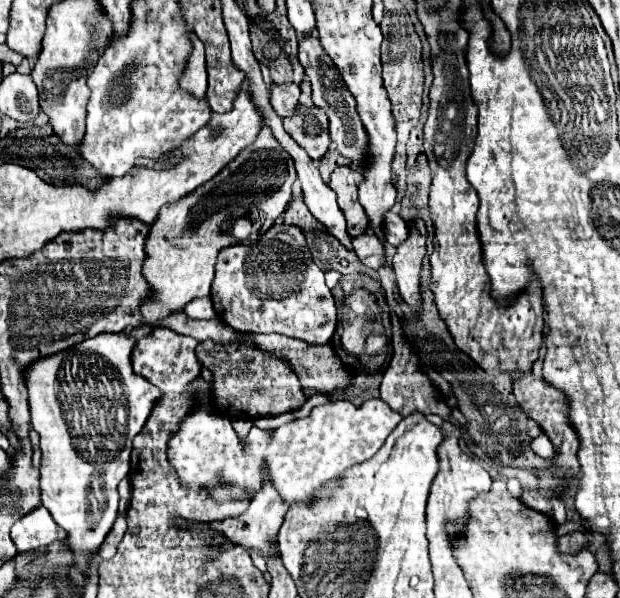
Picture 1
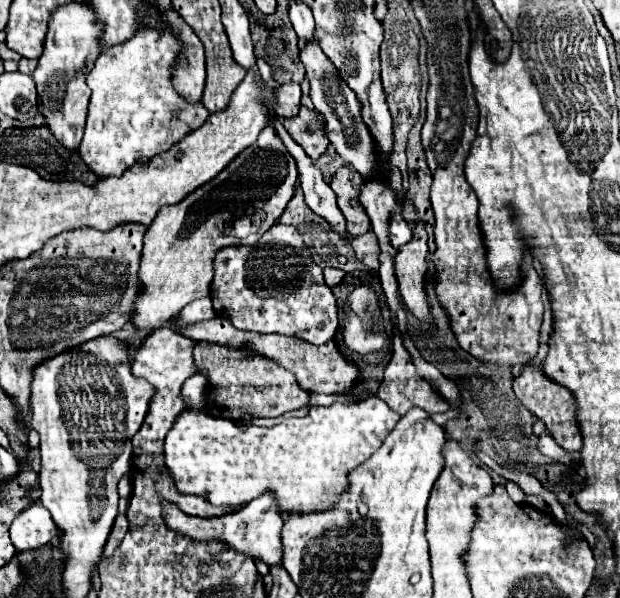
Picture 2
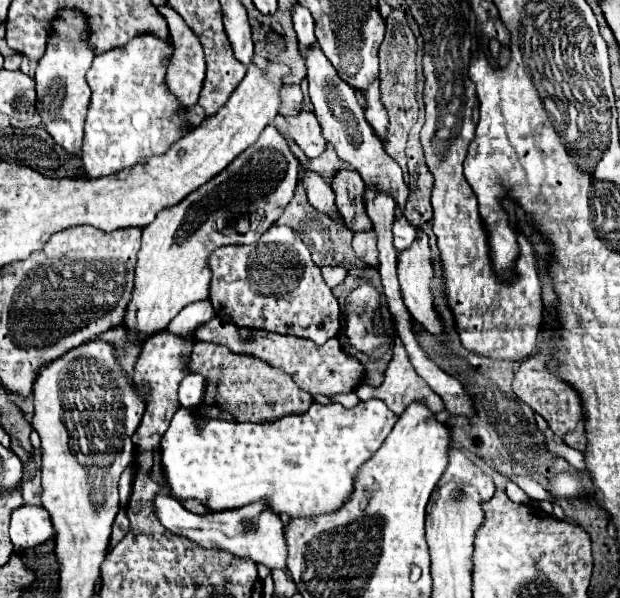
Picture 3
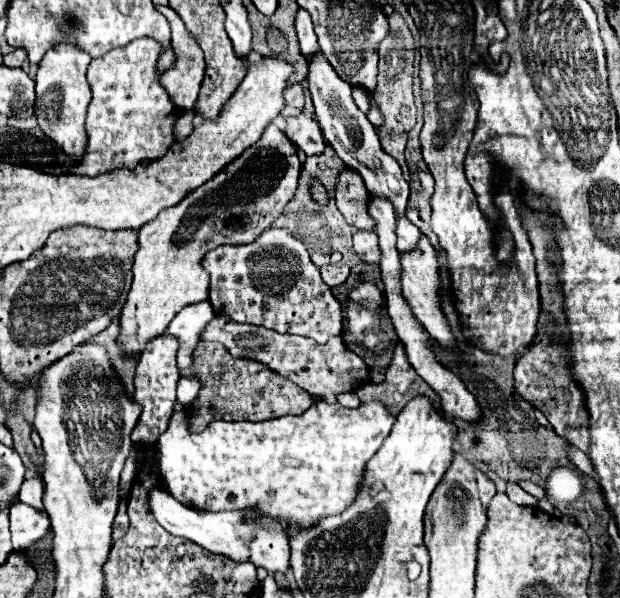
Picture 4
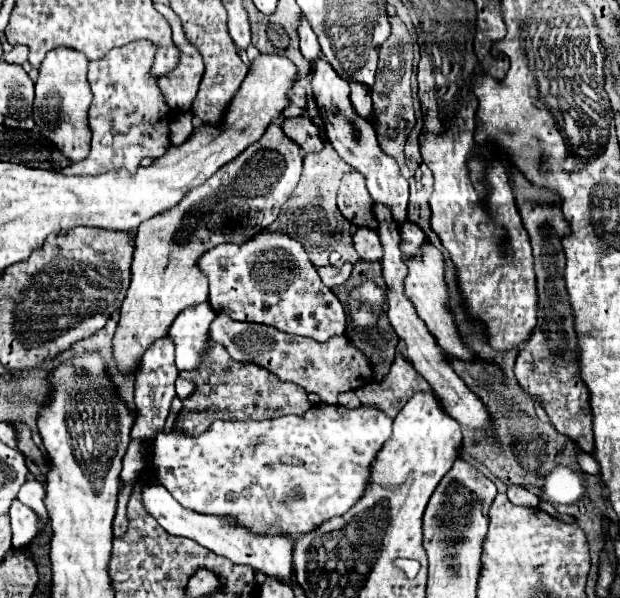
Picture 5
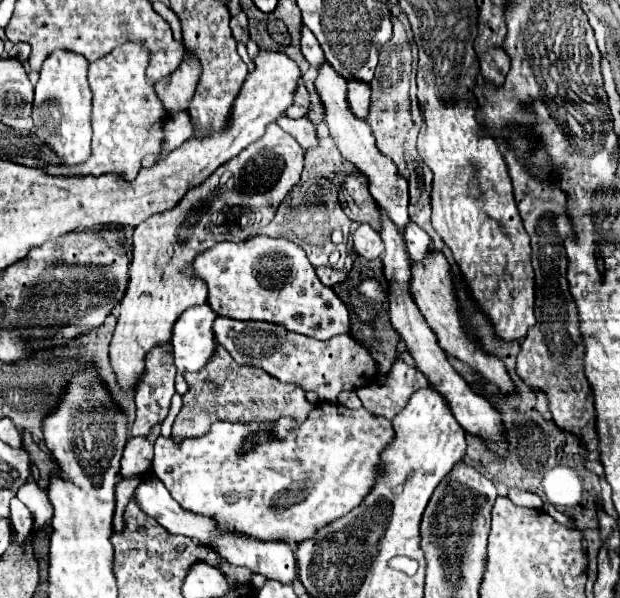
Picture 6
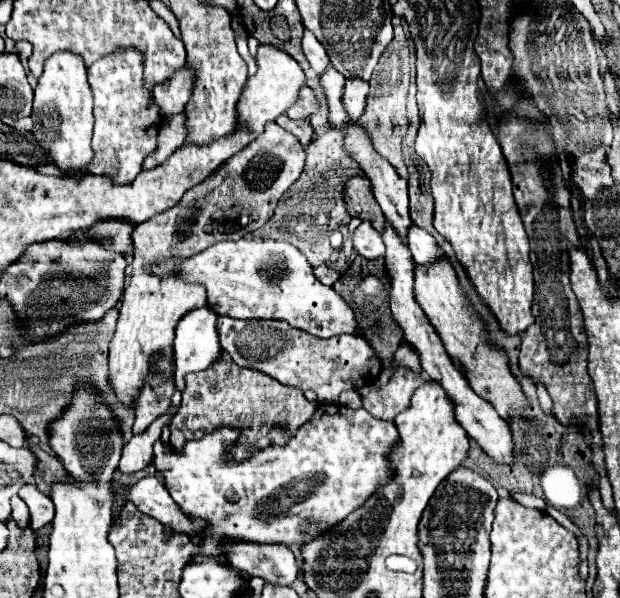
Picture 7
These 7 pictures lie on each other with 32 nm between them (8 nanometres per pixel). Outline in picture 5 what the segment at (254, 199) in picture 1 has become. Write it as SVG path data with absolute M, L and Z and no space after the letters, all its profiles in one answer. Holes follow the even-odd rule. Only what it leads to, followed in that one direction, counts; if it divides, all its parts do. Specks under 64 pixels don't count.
M270 124L264 136L256 144L248 146L236 160L232 160L232 164L226 164L202 186L188 192L188 196L184 196L184 200L180 200L180 204L176 204L174 208L164 210L160 212L160 216L154 216L152 220L140 224L134 236L136 252L132 262L132 284L120 308L120 322L114 336L114 356L124 372L138 368L146 348L154 340L168 336L168 328L172 320L184 308L208 300L208 278L200 272L198 258L218 244L248 242L258 232L268 228L278 218L286 200L292 196L300 180L300 172L302 172L300 146L294 140L290 140L280 126Z

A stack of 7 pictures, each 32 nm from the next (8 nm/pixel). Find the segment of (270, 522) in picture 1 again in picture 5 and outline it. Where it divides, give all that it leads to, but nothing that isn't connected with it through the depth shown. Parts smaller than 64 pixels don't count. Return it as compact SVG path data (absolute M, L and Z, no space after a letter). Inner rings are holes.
M152 482L144 486L142 490L142 500L144 508L148 514L152 514L166 532L174 536L184 536L200 546L216 552L218 556L224 556L232 560L234 564L248 564L254 570L264 570L272 578L282 578L284 582L292 574L292 542L286 536L260 536L254 532L248 532L246 528L240 528L232 516L214 516L214 514L200 514L200 512L190 512L188 508L180 506L172 494L160 484Z

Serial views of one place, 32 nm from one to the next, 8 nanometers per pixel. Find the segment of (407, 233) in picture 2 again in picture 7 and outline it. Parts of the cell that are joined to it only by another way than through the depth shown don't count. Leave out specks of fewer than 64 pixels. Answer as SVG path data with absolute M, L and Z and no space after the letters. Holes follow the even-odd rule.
M412 224L412 228L408 228L408 248L412 252L412 258L416 264L432 264L436 262L440 256L444 256L444 252L436 246L436 240L422 228L418 228L416 224Z

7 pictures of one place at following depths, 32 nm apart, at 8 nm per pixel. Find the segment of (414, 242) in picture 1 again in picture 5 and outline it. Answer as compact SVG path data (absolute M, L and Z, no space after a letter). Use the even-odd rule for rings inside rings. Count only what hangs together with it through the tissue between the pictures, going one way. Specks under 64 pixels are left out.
M430 242L424 244L424 248L420 250L420 256L406 256L404 258L408 264L408 276L406 276L406 284L404 284L404 294L408 296L408 300L412 300L420 320L426 324L426 328L430 330L430 334L436 338L438 346L446 352L450 352L452 356L470 362L472 360L472 352L464 346L464 342L458 338L456 334L456 326L454 320L446 308L448 302L448 292L446 292L446 282L444 282L444 260L438 248L434 248Z

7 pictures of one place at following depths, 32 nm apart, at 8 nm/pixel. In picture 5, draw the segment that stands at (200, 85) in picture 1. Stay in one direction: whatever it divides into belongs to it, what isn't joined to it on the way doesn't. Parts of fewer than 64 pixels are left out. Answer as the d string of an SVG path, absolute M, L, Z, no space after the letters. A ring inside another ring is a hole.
M154 4L154 6L170 22L172 40L174 40L176 48L180 48L180 60L178 60L176 68L172 72L168 72L168 76L162 76L158 80L158 86L160 86L166 102L170 104L170 108L188 108L190 110L192 100L196 98L196 92L198 92L198 84L204 74L202 56L196 50L196 46L192 46L192 42L186 38L182 22L174 14L174 10L164 4Z

